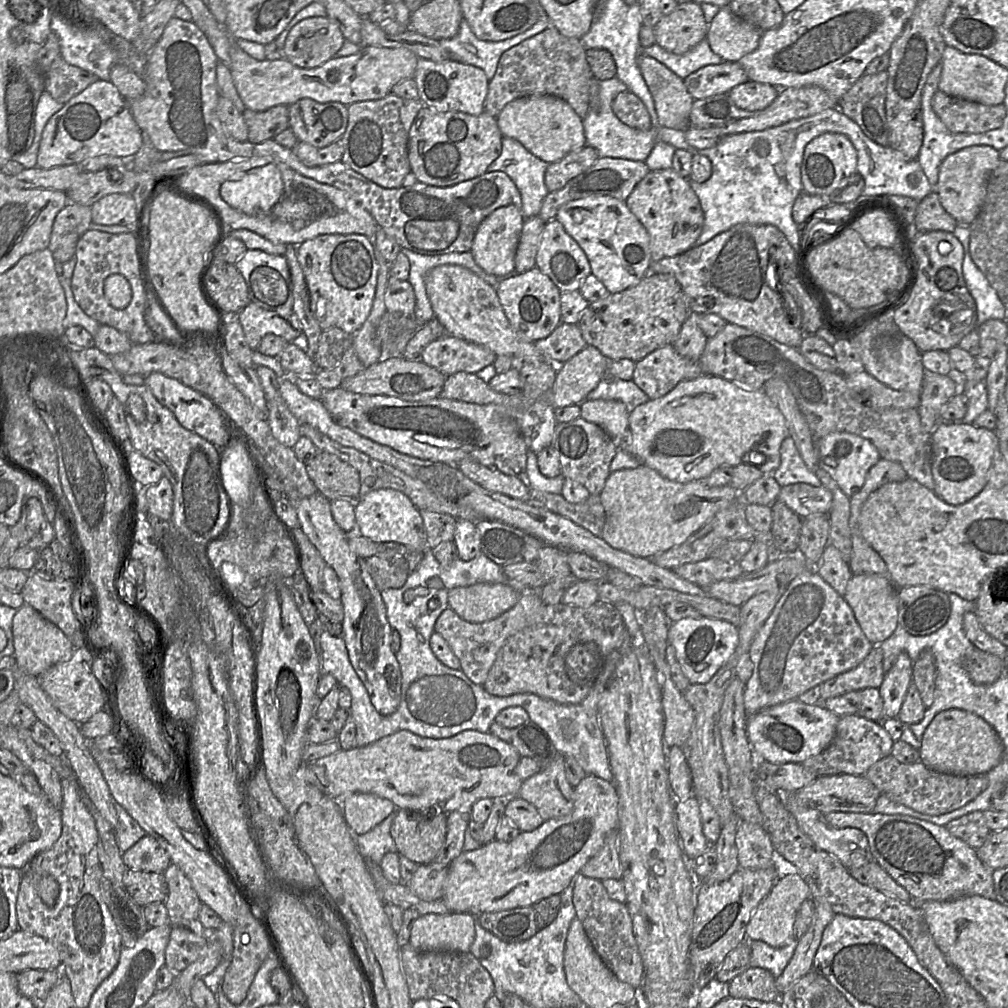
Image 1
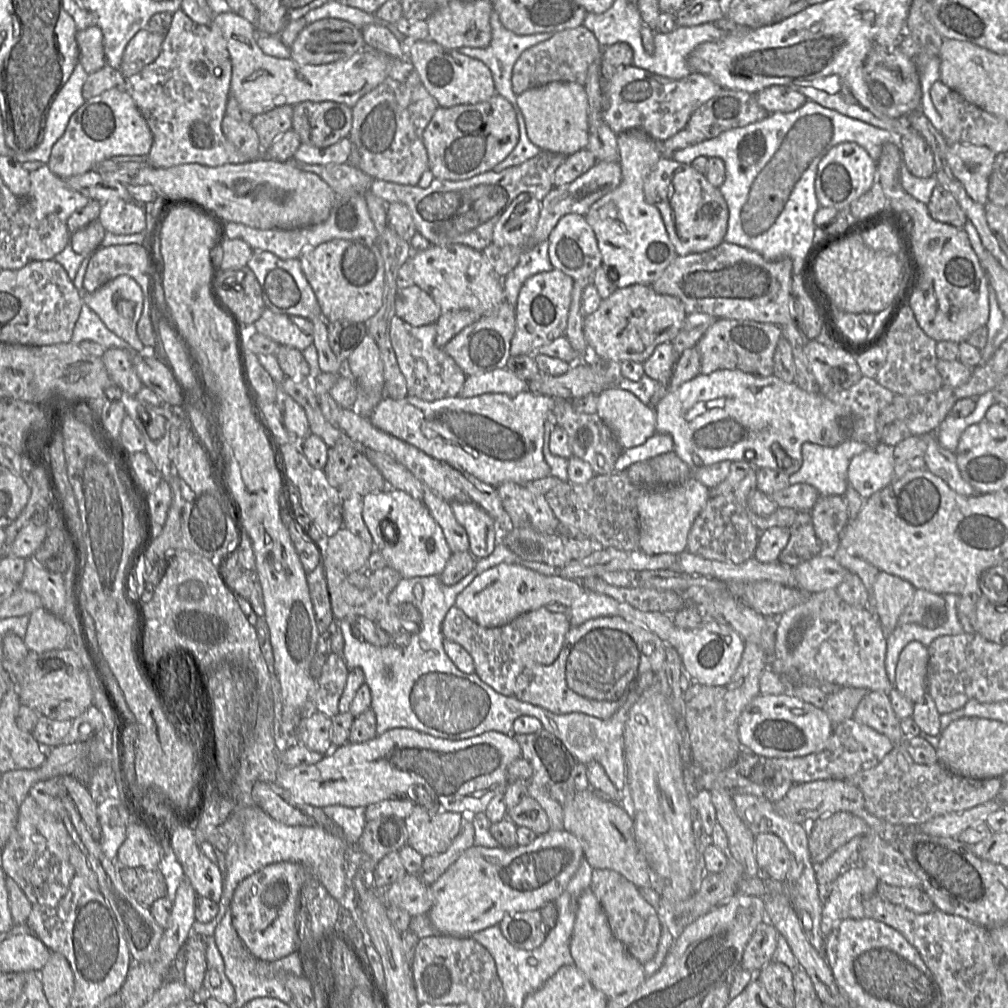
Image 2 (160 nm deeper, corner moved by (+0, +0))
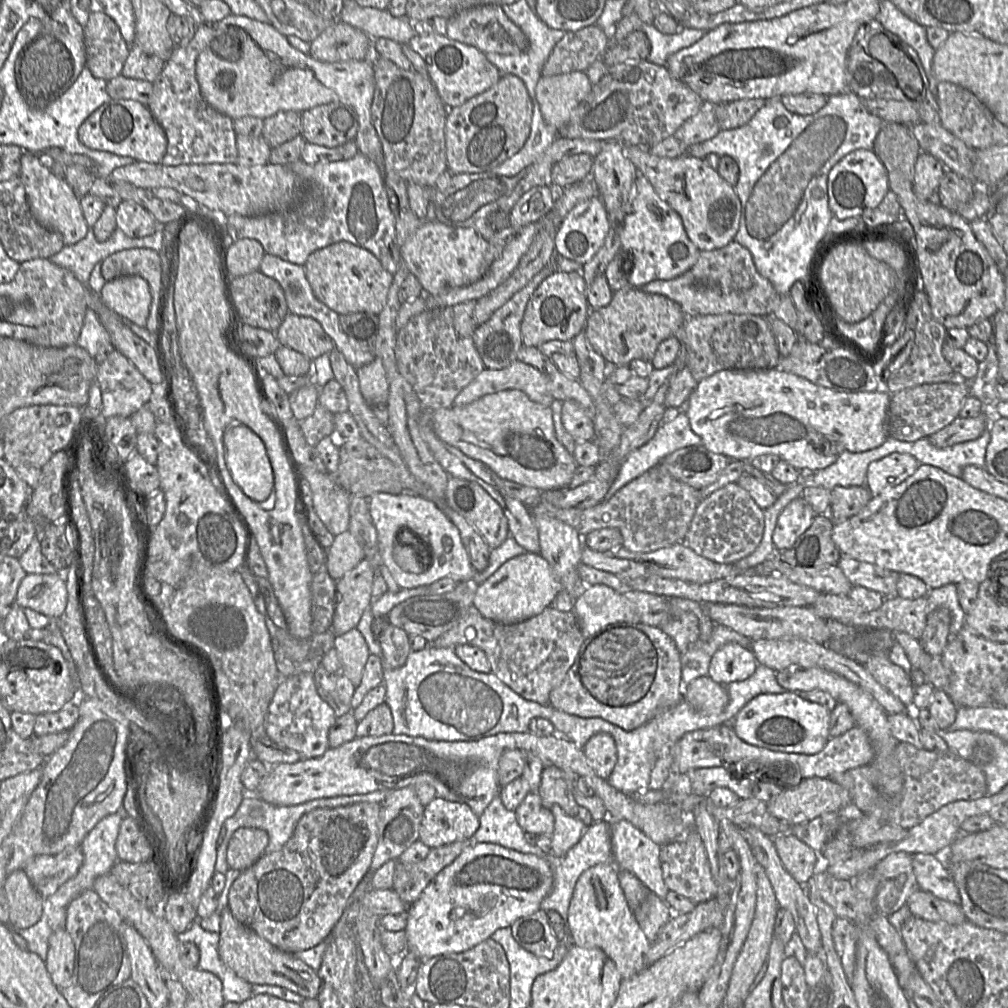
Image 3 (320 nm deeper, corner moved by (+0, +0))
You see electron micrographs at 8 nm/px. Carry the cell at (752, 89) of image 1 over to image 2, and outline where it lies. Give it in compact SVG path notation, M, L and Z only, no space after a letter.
M773 85L755 94L758 104L769 114L793 112L807 102L797 90L784 85Z

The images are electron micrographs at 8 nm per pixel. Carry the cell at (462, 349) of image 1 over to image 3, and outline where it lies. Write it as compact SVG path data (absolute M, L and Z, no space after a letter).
M553 265L540 270L520 291L514 294L503 306L473 333L473 342L486 369L503 369L517 360L517 353L522 347L521 322L526 305L540 283L554 272Z

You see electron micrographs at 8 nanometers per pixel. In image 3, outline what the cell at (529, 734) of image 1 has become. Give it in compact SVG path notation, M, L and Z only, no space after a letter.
M545 764L541 773L540 784L537 793L542 805L550 809L553 805L559 805L563 811L582 821L586 826L594 823L588 810L575 801L571 783L574 783L575 776L571 776L553 764Z

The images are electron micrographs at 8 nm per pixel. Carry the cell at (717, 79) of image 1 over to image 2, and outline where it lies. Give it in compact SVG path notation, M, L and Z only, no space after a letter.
M631 65L618 71L608 82L607 92L602 96L602 117L616 134L627 130L641 130L652 139L663 142L685 128L693 112L721 89L716 82L701 73L692 72L686 77L675 80Z

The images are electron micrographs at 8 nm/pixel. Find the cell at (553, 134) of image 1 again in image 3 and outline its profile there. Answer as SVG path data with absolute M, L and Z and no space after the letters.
M584 71L542 76L535 87L535 98L545 122L554 127L557 137L569 123L576 108L593 89Z

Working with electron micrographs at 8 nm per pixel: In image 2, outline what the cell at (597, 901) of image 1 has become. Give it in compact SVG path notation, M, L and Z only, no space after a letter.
M593 869L589 889L604 910L612 934L641 964L650 961L658 948L662 924L656 910L640 895L639 888L609 869Z

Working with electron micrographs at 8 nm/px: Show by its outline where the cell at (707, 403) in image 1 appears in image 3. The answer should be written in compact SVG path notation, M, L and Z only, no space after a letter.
M778 368L767 370L721 370L715 374L704 378L697 383L696 388L690 394L688 401L681 407L681 412L686 412L691 429L700 436L702 445L708 450L727 456L730 460L751 461L755 457L763 454L774 454L780 457L781 460L788 462L799 471L810 469L817 471L824 469L838 459L839 455L844 451L849 452L864 452L882 445L888 438L887 433L887 412L890 404L891 394L888 393L887 387L878 389L877 392L838 392L821 385L814 384L809 380L789 373Z

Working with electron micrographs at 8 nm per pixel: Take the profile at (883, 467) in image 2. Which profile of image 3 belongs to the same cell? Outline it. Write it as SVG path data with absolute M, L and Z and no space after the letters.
M891 453L869 464L865 486L876 496L905 481L920 465L922 464L910 454Z

